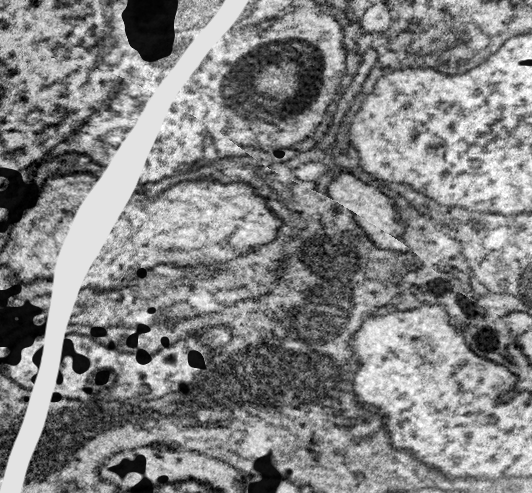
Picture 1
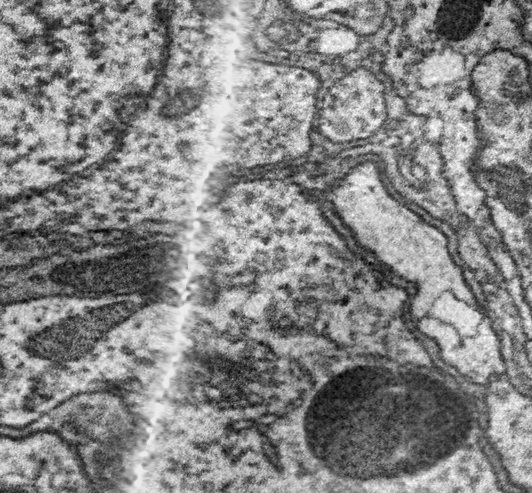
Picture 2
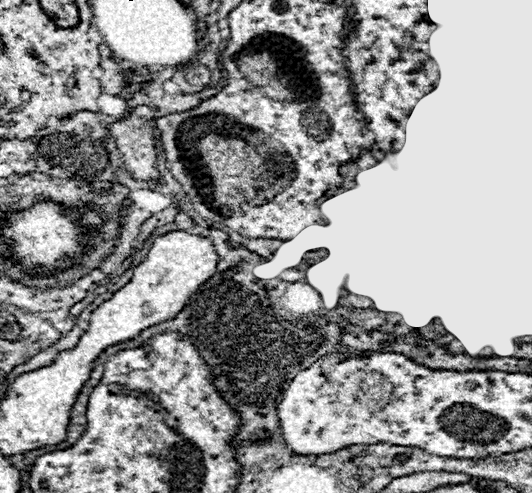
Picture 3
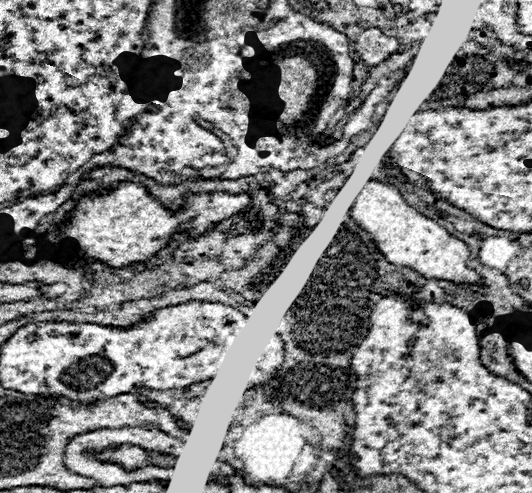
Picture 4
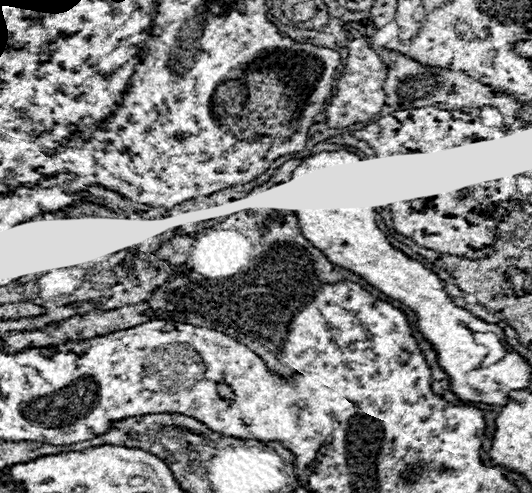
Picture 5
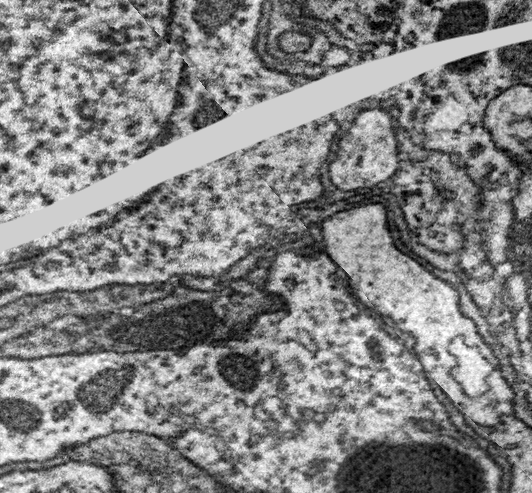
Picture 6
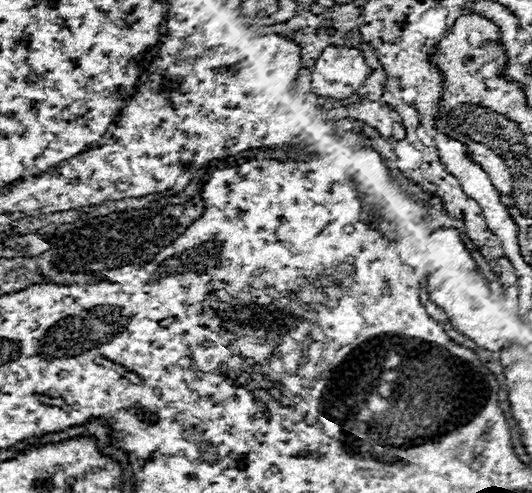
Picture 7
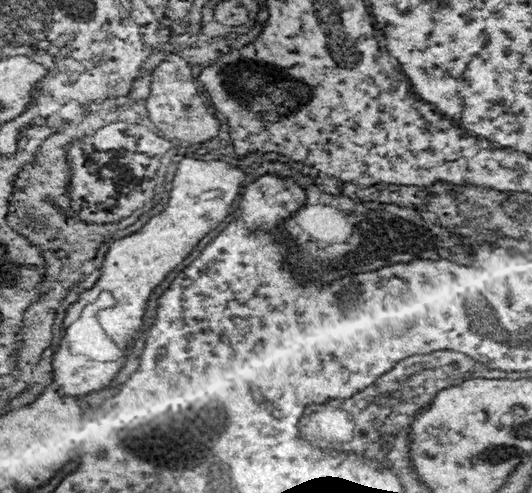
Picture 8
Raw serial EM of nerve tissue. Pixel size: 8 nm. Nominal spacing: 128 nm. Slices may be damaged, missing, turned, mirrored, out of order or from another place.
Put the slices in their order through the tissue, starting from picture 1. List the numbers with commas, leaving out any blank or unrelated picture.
1, 4, 3, 5, 8, 6, 2, 7

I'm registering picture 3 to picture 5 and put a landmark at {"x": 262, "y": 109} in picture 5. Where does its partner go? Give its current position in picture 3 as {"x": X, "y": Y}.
{"x": 243, "y": 173}

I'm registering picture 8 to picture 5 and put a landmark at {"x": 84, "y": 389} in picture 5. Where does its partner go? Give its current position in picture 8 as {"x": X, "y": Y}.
{"x": 486, "y": 327}

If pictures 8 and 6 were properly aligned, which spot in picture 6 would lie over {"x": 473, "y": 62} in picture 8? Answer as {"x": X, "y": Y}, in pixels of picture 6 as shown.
{"x": 90, "y": 131}

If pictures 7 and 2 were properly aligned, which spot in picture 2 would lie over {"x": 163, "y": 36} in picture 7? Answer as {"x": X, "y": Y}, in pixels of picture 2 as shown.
{"x": 164, "y": 61}

